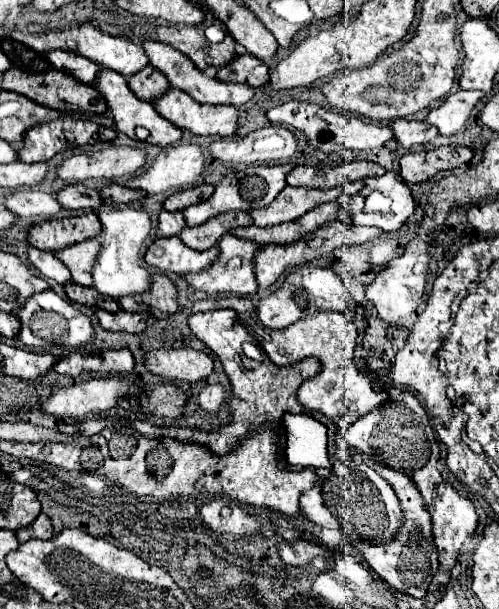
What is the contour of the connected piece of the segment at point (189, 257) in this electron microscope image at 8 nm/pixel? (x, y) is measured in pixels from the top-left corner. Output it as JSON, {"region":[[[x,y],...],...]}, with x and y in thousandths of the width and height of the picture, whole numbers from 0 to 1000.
{"region":[[[337,389],[337,392],[313,392],[297,412],[293,412],[293,432],[329,445],[329,448],[397,448],[409,445],[429,432],[429,425],[441,419],[437,406],[425,406],[417,412],[389,412],[361,389]]]}

